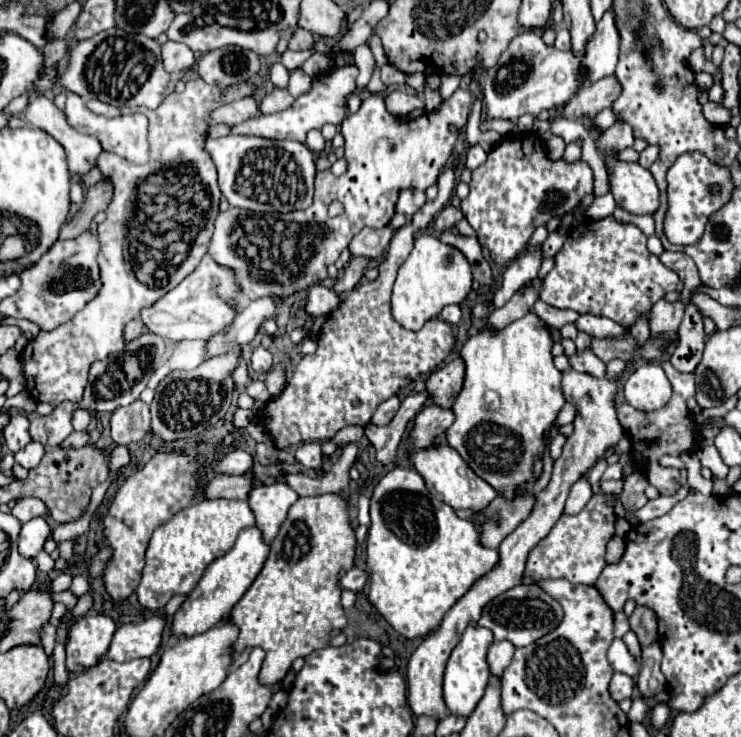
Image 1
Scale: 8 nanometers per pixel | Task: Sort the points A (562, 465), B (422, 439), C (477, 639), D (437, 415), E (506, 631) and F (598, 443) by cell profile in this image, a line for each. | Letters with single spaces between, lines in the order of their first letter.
A F
B D
C
E

